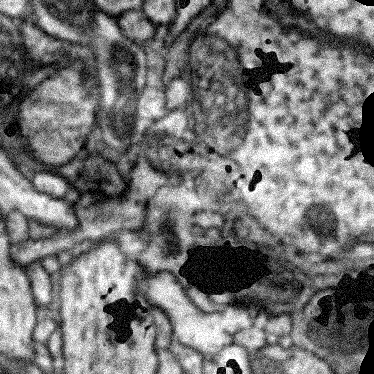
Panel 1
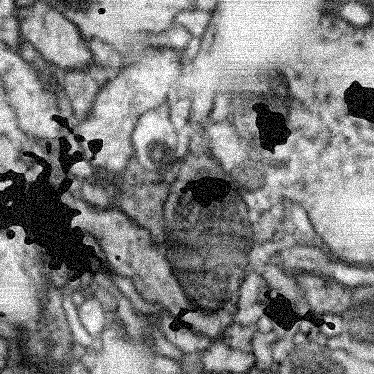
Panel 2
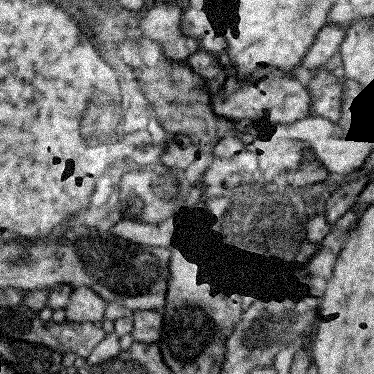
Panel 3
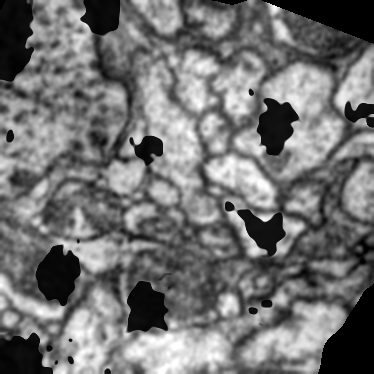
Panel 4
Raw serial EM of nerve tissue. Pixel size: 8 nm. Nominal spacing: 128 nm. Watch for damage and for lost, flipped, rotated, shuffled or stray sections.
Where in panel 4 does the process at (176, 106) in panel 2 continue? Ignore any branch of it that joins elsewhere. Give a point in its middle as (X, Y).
(162, 193)

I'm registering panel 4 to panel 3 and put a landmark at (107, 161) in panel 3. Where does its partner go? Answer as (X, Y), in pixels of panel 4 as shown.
(52, 161)

